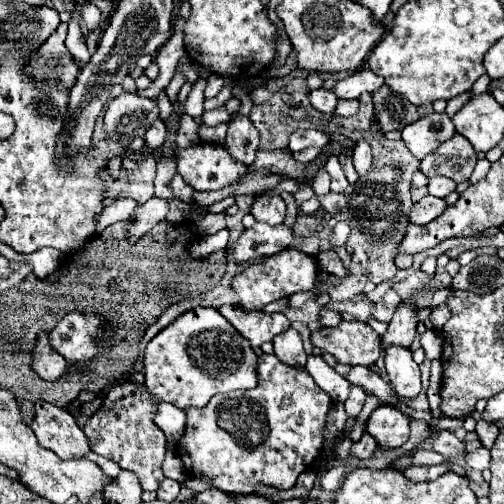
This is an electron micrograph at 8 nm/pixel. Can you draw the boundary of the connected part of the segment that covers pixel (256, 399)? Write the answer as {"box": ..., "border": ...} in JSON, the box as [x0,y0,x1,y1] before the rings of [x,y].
{"box":[176,354,332,496],"border":[[[262,354],[258,358],[258,386],[252,388],[252,390],[234,390],[234,392],[228,392],[228,394],[216,394],[208,406],[204,408],[186,408],[186,428],[184,428],[184,434],[180,438],[180,442],[176,444],[178,448],[178,454],[184,462],[184,468],[188,470],[190,476],[196,476],[200,480],[212,480],[212,486],[214,488],[220,488],[224,492],[230,492],[230,494],[244,494],[244,496],[250,496],[254,494],[254,488],[256,484],[264,484],[264,486],[274,486],[278,490],[288,490],[296,484],[296,478],[308,470],[312,466],[312,462],[318,458],[318,454],[322,452],[322,446],[324,446],[324,424],[326,424],[326,414],[332,406],[332,400],[330,396],[312,380],[312,376],[304,370],[304,368],[294,368],[294,366],[288,366],[288,364],[282,364],[274,354]]]}

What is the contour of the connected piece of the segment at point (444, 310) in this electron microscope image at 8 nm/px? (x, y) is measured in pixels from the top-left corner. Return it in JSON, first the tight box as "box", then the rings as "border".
{"box":[430,304,450,330],"border":[[[440,304],[438,308],[434,308],[434,312],[430,314],[430,322],[434,324],[434,330],[442,330],[442,326],[450,320],[450,310],[446,304]]]}

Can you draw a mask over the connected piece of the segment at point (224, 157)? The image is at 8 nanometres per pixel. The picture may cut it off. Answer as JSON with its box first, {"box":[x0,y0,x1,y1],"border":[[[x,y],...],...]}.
{"box":[176,142,248,190],"border":[[[198,142],[176,150],[178,174],[196,190],[218,190],[236,182],[248,168],[234,162],[228,150],[220,144]]]}

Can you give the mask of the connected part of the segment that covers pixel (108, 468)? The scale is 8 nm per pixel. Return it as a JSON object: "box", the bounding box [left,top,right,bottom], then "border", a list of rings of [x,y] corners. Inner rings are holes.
{"box":[86,452,120,478],"border":[[[90,452],[86,458],[88,458],[88,460],[92,460],[94,464],[98,464],[98,466],[100,466],[100,470],[102,470],[106,476],[110,476],[110,478],[116,478],[116,476],[118,476],[118,472],[120,472],[118,464],[114,464],[112,460],[108,460],[108,458],[104,458],[104,456],[98,456],[98,454]]]}

